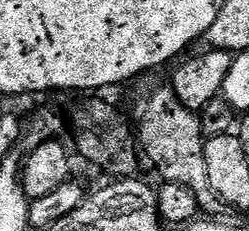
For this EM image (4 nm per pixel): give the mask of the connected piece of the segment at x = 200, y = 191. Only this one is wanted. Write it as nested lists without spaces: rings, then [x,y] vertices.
[[[172,87],[157,88],[154,92],[149,92],[137,104],[137,124],[135,120],[135,132],[139,137],[139,148],[151,163],[157,167],[160,178],[167,184],[178,184],[179,186],[187,186],[191,190],[191,194],[195,194],[198,209],[205,214],[217,214],[222,211],[223,205],[221,200],[215,194],[215,190],[211,190],[211,178],[207,178],[207,158],[205,157],[205,141],[207,139],[205,131],[201,129],[200,115],[191,110],[187,110],[187,106],[183,106],[183,102],[179,102],[179,98],[175,98]]]

